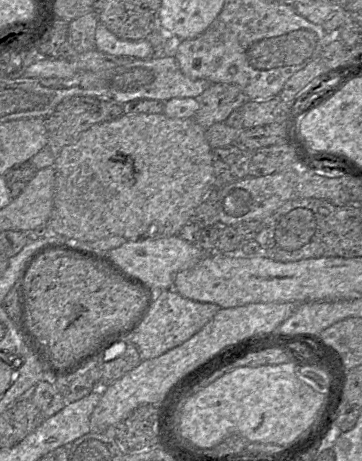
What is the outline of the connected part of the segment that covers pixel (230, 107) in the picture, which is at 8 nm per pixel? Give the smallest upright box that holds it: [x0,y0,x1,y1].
[193,83,247,129]

